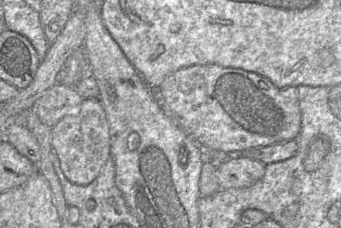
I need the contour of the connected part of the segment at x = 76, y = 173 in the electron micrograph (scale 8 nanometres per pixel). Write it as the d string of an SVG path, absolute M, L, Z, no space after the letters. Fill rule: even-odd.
M84 99L73 113L65 115L51 128L51 144L69 181L77 185L87 185L96 179L111 157L109 124L100 100Z

